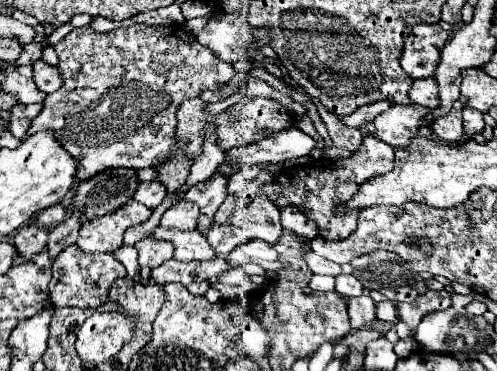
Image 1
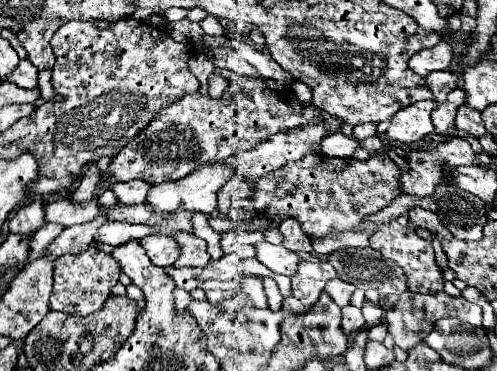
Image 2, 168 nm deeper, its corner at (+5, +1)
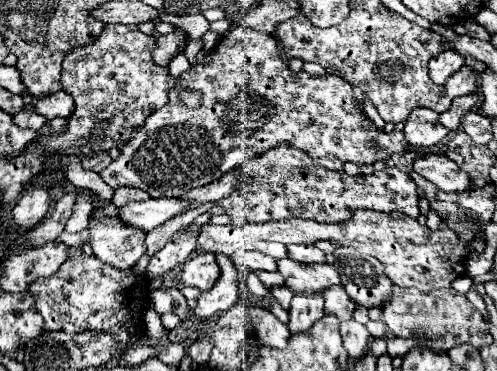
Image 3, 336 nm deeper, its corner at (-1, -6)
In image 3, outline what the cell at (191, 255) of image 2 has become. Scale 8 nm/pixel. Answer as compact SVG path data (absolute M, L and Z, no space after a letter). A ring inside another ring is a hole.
M198 254L190 262L184 264L182 282L186 286L194 286L200 292L206 292L220 278L220 266L214 254Z

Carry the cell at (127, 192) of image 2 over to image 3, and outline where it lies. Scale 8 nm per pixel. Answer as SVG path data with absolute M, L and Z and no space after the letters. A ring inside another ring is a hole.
M120 186L120 188L114 190L112 204L120 206L120 204L126 204L126 202L132 202L132 200L148 200L148 194L140 188L128 188L128 186Z

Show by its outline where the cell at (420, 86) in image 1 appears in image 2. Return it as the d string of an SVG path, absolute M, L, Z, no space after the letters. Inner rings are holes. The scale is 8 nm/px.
M446 69L446 71L434 71L434 73L426 75L424 81L426 81L428 91L434 95L434 101L436 103L444 103L446 95L458 85L458 75L452 73L450 69Z

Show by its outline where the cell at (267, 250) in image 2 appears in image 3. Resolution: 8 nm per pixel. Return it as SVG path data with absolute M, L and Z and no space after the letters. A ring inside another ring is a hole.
M290 258L278 260L278 272L286 278L286 286L294 294L316 294L340 282L340 274L330 264L296 264Z

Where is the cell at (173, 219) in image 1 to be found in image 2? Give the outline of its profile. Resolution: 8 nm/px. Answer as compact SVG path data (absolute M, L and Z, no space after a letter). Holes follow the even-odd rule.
M108 221L106 225L102 225L102 229L98 229L98 239L106 245L124 245L132 239L142 239L146 235L154 235L158 233L158 229L150 227L150 225L136 225L136 223L128 223L128 221Z

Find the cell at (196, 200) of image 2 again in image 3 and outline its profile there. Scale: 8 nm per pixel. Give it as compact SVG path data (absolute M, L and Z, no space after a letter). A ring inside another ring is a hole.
M176 198L176 200L144 200L144 202L128 202L124 206L118 208L118 216L124 224L142 230L142 232L150 232L156 226L164 224L166 220L178 216L180 212L184 212L186 202Z

